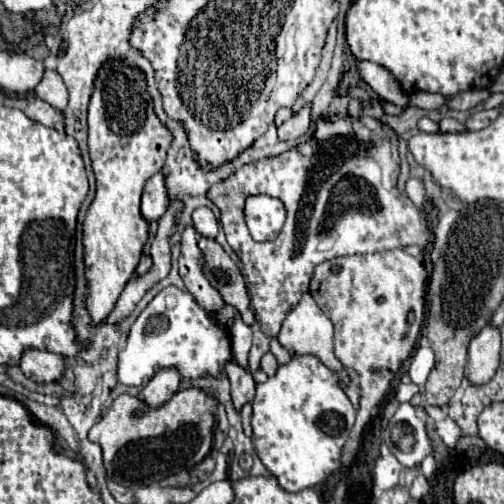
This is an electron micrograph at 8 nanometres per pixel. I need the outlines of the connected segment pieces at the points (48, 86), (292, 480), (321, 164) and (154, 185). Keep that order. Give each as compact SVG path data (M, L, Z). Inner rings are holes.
M47 69L41 83L33 91L35 91L35 95L39 99L47 101L49 105L53 105L59 111L67 107L67 97L69 97L67 87L65 87L65 83L63 83L63 79L61 79L61 75L57 71Z
M295 355L287 365L279 365L269 381L257 385L253 399L253 447L257 457L285 491L303 491L321 485L335 469L343 445L353 429L355 409L339 387L335 371L325 367L315 355Z
M323 117L317 121L313 139L291 149L279 157L269 157L257 161L255 165L245 165L229 179L213 185L207 193L209 199L221 209L221 225L231 249L239 255L245 275L249 279L251 303L261 323L261 331L267 337L277 337L283 319L289 309L297 305L303 293L309 291L309 281L315 267L327 259L353 255L353 253L375 253L405 245L425 247L429 241L429 229L425 217L415 209L405 193L397 191L399 175L399 155L397 155L397 137L395 133L377 119L341 119L341 117ZM251 195L269 195L285 203L287 221L281 233L273 241L257 243L251 239L245 225L245 199Z
M157 173L145 183L143 197L141 197L141 215L145 217L145 221L151 223L161 219L167 207L169 207L169 199L165 191L165 177L163 173Z

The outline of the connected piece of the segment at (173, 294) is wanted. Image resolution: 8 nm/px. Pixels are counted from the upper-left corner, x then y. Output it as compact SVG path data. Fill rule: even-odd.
M165 287L161 289L153 301L143 309L143 313L137 317L137 321L131 325L127 345L123 351L119 351L119 383L143 387L155 373L163 369L177 369L181 379L197 379L203 375L209 377L221 377L225 371L225 365L231 361L231 337L227 343L227 331L217 321L213 321L211 313L207 313L189 291L177 289L177 287Z

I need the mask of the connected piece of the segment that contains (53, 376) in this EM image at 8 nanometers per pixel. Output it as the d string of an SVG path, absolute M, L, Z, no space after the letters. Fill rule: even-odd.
M25 349L19 367L25 373L25 377L37 383L55 383L65 371L61 355L39 349Z

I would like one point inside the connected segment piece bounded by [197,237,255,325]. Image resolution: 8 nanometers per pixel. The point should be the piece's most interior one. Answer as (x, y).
(220, 269)

